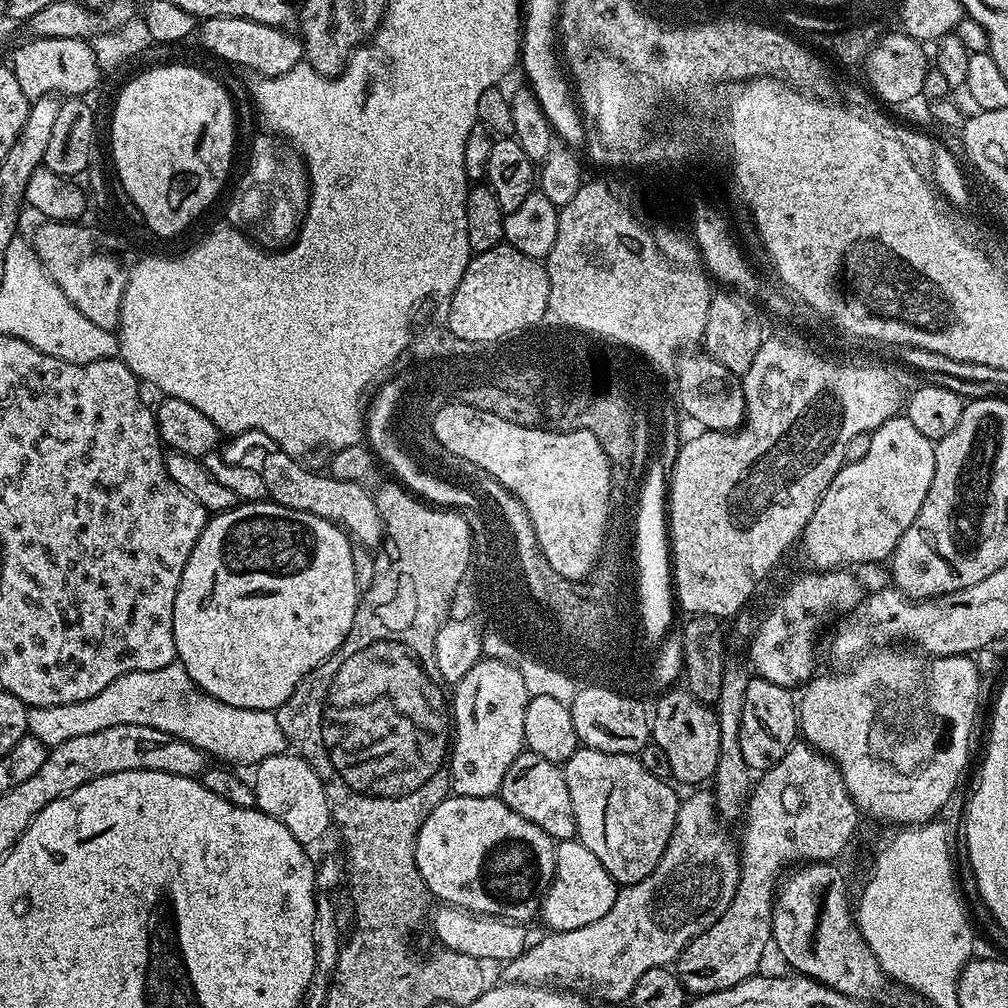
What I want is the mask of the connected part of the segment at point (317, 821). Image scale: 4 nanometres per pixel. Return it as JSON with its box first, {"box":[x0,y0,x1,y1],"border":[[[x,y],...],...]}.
{"box":[252,751,331,846],"border":[[[283,751],[255,765],[253,772],[255,774],[254,778],[252,777],[252,798],[255,807],[282,822],[296,841],[310,846],[310,843],[320,839],[328,828],[331,829],[331,812],[325,786],[304,757]]]}

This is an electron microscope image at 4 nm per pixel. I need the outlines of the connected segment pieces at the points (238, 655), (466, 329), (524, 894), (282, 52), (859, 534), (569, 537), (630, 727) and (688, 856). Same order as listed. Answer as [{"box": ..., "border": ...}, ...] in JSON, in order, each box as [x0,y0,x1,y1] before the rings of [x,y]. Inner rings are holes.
[{"box":[172,502,362,712],"border":[[[240,502],[228,512],[215,513],[215,515],[209,519],[207,526],[202,530],[198,542],[194,542],[194,550],[186,562],[186,570],[182,570],[182,582],[178,582],[178,598],[174,598],[174,630],[172,631],[174,634],[174,646],[176,647],[178,663],[184,667],[186,674],[190,674],[193,684],[195,684],[205,696],[212,696],[218,702],[226,702],[226,706],[238,706],[239,708],[245,708],[246,710],[266,710],[267,712],[280,708],[282,702],[286,702],[290,698],[290,694],[294,694],[296,687],[298,687],[316,667],[322,662],[326,662],[326,658],[330,658],[330,654],[334,654],[334,650],[338,650],[338,646],[342,646],[346,634],[350,634],[350,626],[356,617],[356,607],[360,605],[360,597],[362,595],[354,582],[353,547],[353,541],[340,525],[331,524],[329,520],[323,520],[314,514],[299,512],[298,510],[287,508],[281,504],[274,504],[271,502]]]},{"box":[451,242,550,342],"border":[[[501,242],[485,252],[477,252],[471,257],[462,274],[462,282],[454,289],[456,296],[454,318],[451,320],[461,334],[470,334],[472,340],[493,342],[495,339],[512,338],[518,332],[527,333],[543,316],[549,315],[548,299],[550,282],[547,267],[541,261],[530,258],[514,250],[506,242]]]},{"box":[416,794,557,922],"border":[[[452,794],[438,806],[434,806],[434,810],[422,822],[422,826],[416,835],[416,865],[426,882],[429,893],[435,899],[437,896],[437,901],[453,904],[456,908],[474,912],[478,916],[500,916],[504,920],[528,922],[531,916],[535,917],[539,913],[542,893],[548,889],[552,881],[554,866],[556,865],[556,845],[557,841],[549,838],[546,830],[542,830],[538,826],[534,826],[534,822],[522,818],[522,814],[514,814],[514,810],[510,810],[510,806],[506,806],[506,802],[502,802],[499,795],[457,796]]]},{"box":[194,16,304,77],"border":[[[209,16],[197,27],[194,36],[212,56],[225,60],[228,64],[237,64],[240,68],[249,68],[252,72],[261,72],[261,77],[281,76],[286,70],[294,70],[304,60],[304,42],[295,31],[275,24],[254,22],[250,18],[226,18]]]},{"box":[802,414,936,570],"border":[[[897,414],[882,426],[878,426],[870,434],[870,446],[866,454],[857,460],[850,460],[834,474],[834,482],[822,494],[810,522],[802,537],[804,552],[813,569],[827,570],[841,566],[855,566],[860,563],[884,562],[891,557],[898,546],[902,534],[918,518],[918,510],[922,510],[922,502],[926,502],[926,494],[930,490],[930,482],[934,482],[934,458],[936,444],[921,434],[908,421],[908,417]]]},{"box":[433,404,614,581],"border":[[[446,404],[433,416],[434,437],[438,438],[438,442],[446,449],[458,454],[461,458],[466,458],[469,462],[474,462],[475,466],[480,466],[482,470],[486,470],[488,474],[494,477],[503,488],[514,494],[522,502],[522,506],[526,510],[534,532],[538,538],[538,546],[542,550],[542,554],[546,558],[546,562],[550,562],[550,566],[554,570],[558,570],[558,574],[562,574],[562,578],[570,581],[580,581],[580,573],[588,571],[589,564],[592,564],[593,557],[596,556],[596,550],[604,542],[606,542],[606,534],[608,532],[608,507],[612,504],[612,488],[614,492],[614,482],[612,486],[612,464],[613,461],[602,450],[599,445],[598,438],[588,433],[586,430],[574,430],[573,432],[552,432],[549,428],[527,428],[521,424],[510,422],[506,418],[498,418],[498,414],[490,414],[478,410],[474,406],[466,406],[465,404]]]},{"box":[570,687,652,756],"border":[[[577,687],[576,697],[570,705],[574,718],[574,730],[585,748],[602,750],[610,754],[636,756],[650,742],[652,726],[650,712],[643,708],[632,694],[615,688]]]},{"box":[503,790,740,1001],"border":[[[696,790],[692,797],[681,803],[680,813],[676,816],[676,825],[672,831],[670,842],[666,846],[666,850],[662,854],[662,858],[658,862],[658,866],[654,866],[654,870],[650,874],[646,874],[646,878],[642,878],[633,884],[625,884],[617,891],[614,906],[610,906],[610,910],[606,910],[606,914],[602,914],[602,918],[598,918],[598,922],[590,922],[590,926],[582,926],[578,930],[566,930],[565,932],[549,931],[548,936],[544,936],[540,941],[533,943],[528,951],[523,952],[518,958],[509,960],[503,965],[503,979],[514,984],[534,984],[537,986],[555,986],[560,990],[575,990],[580,994],[587,994],[589,997],[597,996],[600,1000],[624,1000],[627,1001],[631,997],[632,990],[638,978],[642,978],[642,974],[646,974],[646,970],[651,968],[662,968],[671,965],[679,956],[680,952],[691,942],[695,936],[702,934],[714,922],[718,922],[718,918],[722,918],[722,914],[726,910],[726,906],[730,906],[730,902],[734,898],[734,894],[738,890],[738,882],[740,881],[740,852],[738,844],[731,840],[726,833],[723,832],[721,821],[716,815],[716,806],[714,796],[711,791],[700,792],[704,790]]]}]

